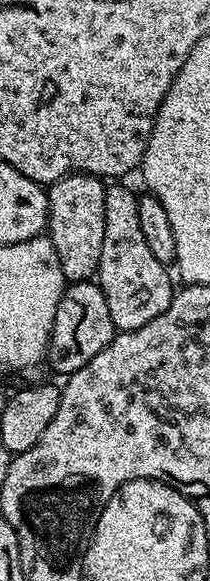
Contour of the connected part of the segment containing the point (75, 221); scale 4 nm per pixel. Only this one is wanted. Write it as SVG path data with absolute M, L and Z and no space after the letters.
M66 174L61 180L50 183L46 187L49 200L49 216L47 217L46 237L50 238L57 252L57 260L61 260L61 272L68 283L85 282L94 279L99 272L101 260L101 244L105 244L105 196L107 186L104 179L96 174Z

